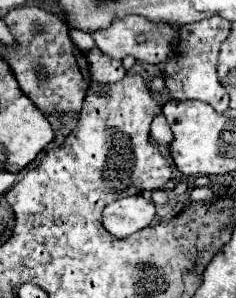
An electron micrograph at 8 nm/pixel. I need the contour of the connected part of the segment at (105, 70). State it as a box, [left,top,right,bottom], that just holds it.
[88,47,126,83]

